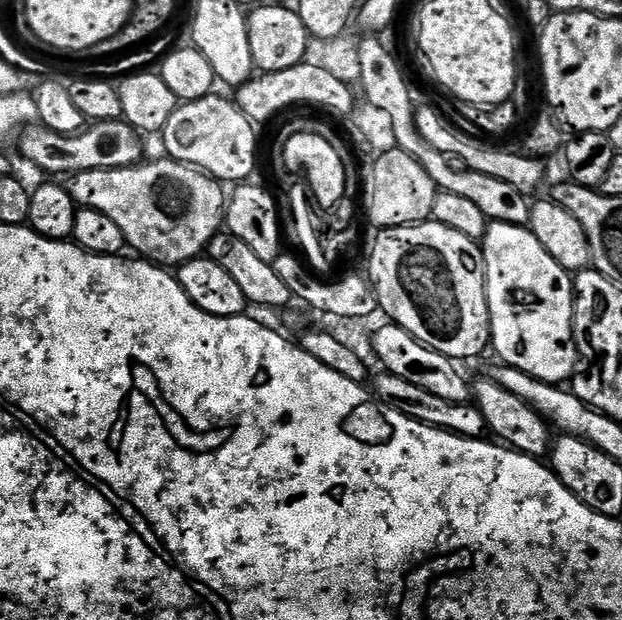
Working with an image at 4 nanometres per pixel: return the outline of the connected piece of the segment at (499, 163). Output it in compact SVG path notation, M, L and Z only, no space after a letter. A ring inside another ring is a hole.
M420 106L416 110L415 127L433 149L437 149L445 156L465 157L470 170L480 171L489 177L497 177L501 181L509 181L509 185L513 185L513 189L534 193L543 183L544 160L533 159L530 155L520 153L518 150L516 150L517 152L502 151L499 147L486 147L483 143L474 143L473 140L466 139L461 132L454 131L431 107Z

